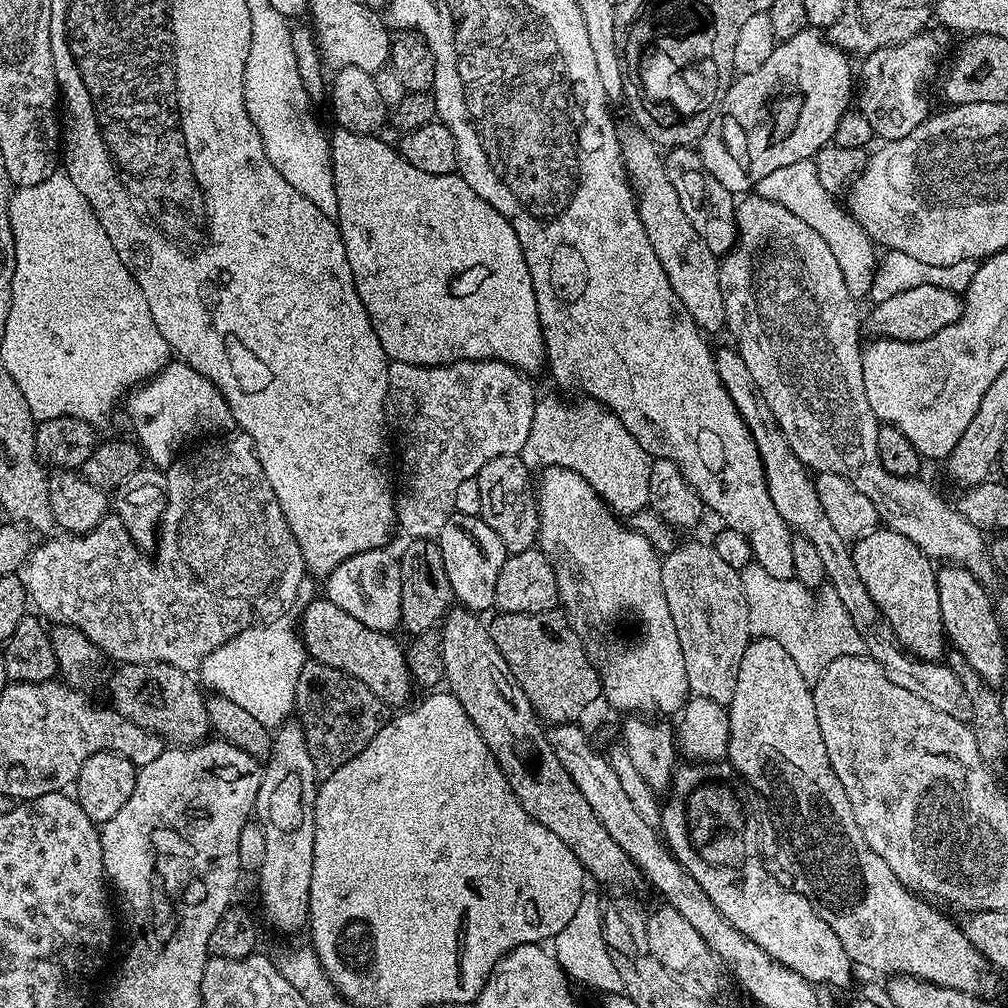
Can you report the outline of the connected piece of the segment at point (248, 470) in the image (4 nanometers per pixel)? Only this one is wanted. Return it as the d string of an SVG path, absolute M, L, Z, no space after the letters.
M228 434L223 438L212 438L201 443L193 452L185 451L177 456L175 462L166 470L168 478L168 501L164 516L160 519L158 533L158 547L155 549L157 564L148 560L140 560L141 549L136 547L122 518L109 514L94 526L94 530L79 534L60 534L57 540L48 540L44 545L33 547L22 572L25 588L28 589L28 599L33 605L41 608L49 621L59 622L61 625L76 628L92 644L100 649L105 657L113 656L120 664L158 664L168 663L170 666L185 670L199 669L200 663L208 657L218 646L222 646L230 638L234 638L243 628L255 625L257 622L267 622L273 618L280 618L291 604L297 603L296 595L300 583L306 579L306 569L302 550L290 530L290 522L286 522L286 514L282 514L282 506L274 494L274 486L266 478L266 470L262 470L262 462L258 462L258 454L254 442L243 434Z

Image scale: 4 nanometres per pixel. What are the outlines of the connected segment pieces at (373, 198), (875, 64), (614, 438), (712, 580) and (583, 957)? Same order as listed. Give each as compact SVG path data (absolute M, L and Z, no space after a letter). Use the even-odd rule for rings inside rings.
M342 127L335 129L336 133L330 136L330 151L332 154L332 173L334 174L334 186L338 194L338 214L335 221L340 225L340 233L342 234L342 242L346 246L346 258L350 262L350 270L354 274L354 286L358 298L362 298L362 306L366 306L366 314L370 318L370 322L374 326L374 334L378 334L378 342L382 342L382 350L388 355L389 361L398 363L417 364L423 368L433 368L439 364L453 364L459 360L501 360L510 366L519 368L525 374L533 374L539 368L543 369L546 364L544 355L544 339L542 338L542 330L540 329L540 315L538 314L538 302L534 298L534 290L532 289L532 279L530 278L530 270L526 266L526 258L522 246L518 242L518 234L514 234L514 226L510 226L510 222L502 214L498 214L498 210L494 210L494 206L490 206L490 202L483 200L478 194L474 194L474 190L470 190L470 186L459 174L451 176L439 176L438 174L426 174L422 170L418 170L414 166L410 166L410 162L406 162L406 158L401 156L395 147L392 148L384 140L379 140L379 135L358 136L355 132L346 130Z
M925 30L906 42L874 50L874 54L863 57L864 65L858 68L858 111L870 122L873 137L884 142L906 138L910 130L928 119L930 109L924 91L936 72L936 63L948 48L949 36L944 30L932 31Z
M541 395L536 401L534 422L530 422L530 438L526 438L526 446L518 455L532 470L543 466L576 472L582 478L586 478L586 482L590 482L590 486L601 496L611 511L621 518L631 518L636 512L649 507L653 457L649 456L646 450L642 450L642 446L638 446L634 434L630 434L626 426L622 426L620 419L604 405L591 398L577 400L580 401L573 408L567 408L566 405L560 404L558 397Z
M681 543L663 557L660 569L666 606L670 606L670 618L674 618L674 630L678 630L678 642L682 646L682 662L686 662L689 693L692 696L714 698L714 702L727 706L734 698L734 686L738 686L738 666L742 666L742 654L746 654L750 639L748 607L746 594L742 594L740 573L720 558L707 543Z
M592 890L585 891L584 896L578 902L578 910L574 910L574 918L570 918L570 922L566 922L566 926L562 926L562 930L554 938L554 955L564 969L565 973L573 981L582 980L589 984L592 988L597 988L600 994L619 993L621 991L620 979L618 978L618 970L614 966L614 958L610 958L608 947L604 941L602 934L602 918L604 917L604 910L602 907L601 897L596 897Z

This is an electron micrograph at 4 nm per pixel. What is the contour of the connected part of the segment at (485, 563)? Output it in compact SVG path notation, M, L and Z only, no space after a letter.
M453 511L446 518L446 526L442 526L438 543L453 597L470 612L484 614L488 607L491 609L496 603L494 586L506 555L502 538L498 538L498 534L494 534L494 530L490 530L479 516Z

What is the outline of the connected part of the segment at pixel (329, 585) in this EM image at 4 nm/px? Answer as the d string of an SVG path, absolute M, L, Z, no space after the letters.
M375 548L362 551L334 568L328 577L325 577L325 597L336 606L353 615L358 622L362 622L368 629L379 632L393 633L400 625L401 618L401 578L400 561L387 549Z

